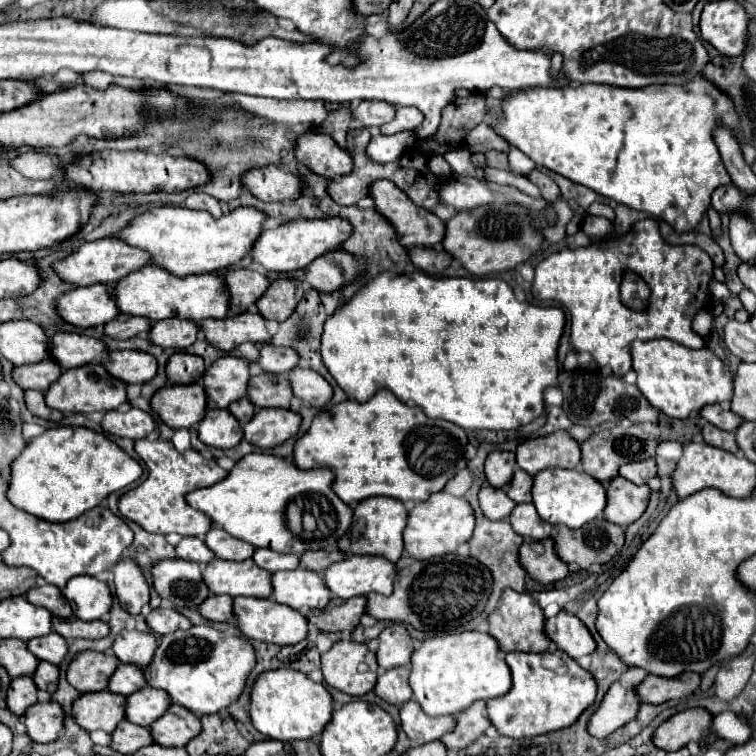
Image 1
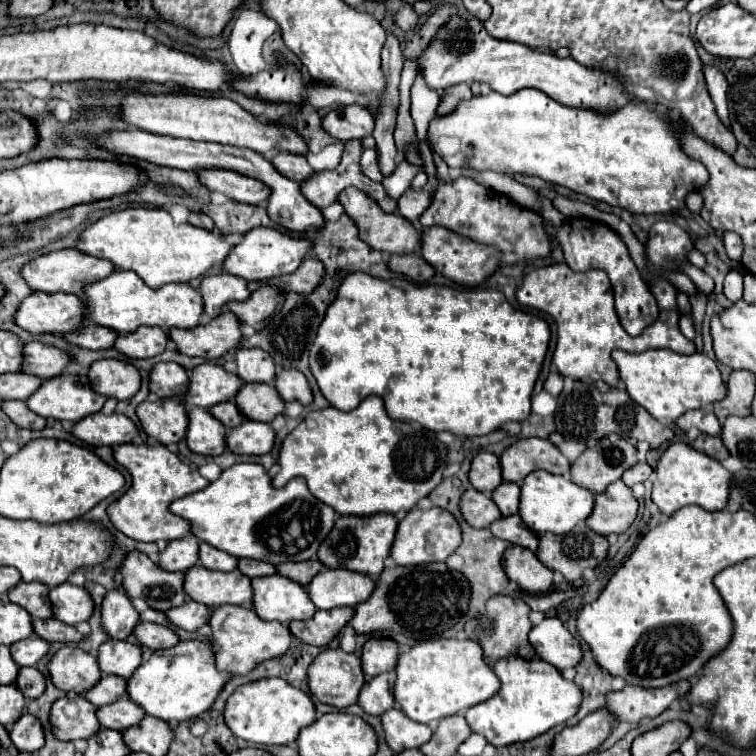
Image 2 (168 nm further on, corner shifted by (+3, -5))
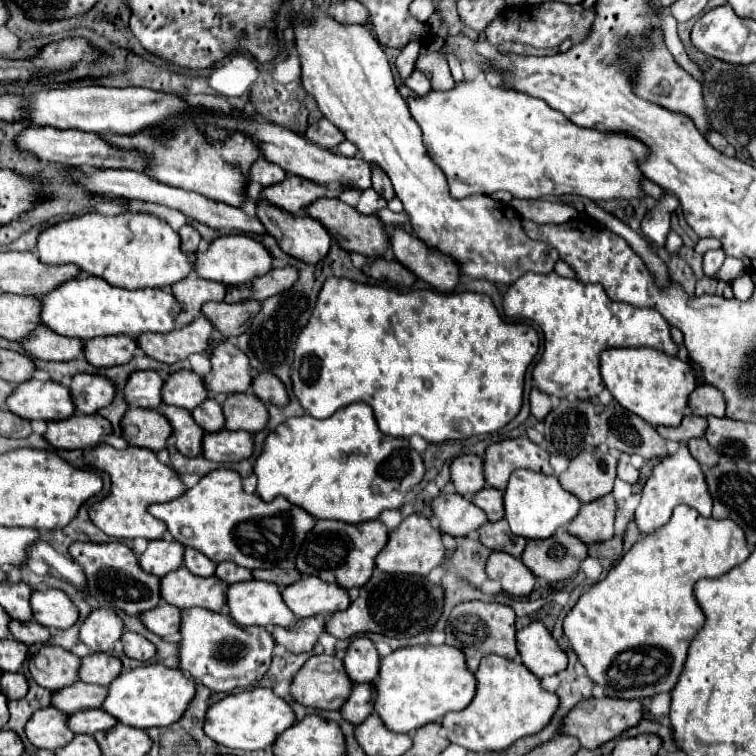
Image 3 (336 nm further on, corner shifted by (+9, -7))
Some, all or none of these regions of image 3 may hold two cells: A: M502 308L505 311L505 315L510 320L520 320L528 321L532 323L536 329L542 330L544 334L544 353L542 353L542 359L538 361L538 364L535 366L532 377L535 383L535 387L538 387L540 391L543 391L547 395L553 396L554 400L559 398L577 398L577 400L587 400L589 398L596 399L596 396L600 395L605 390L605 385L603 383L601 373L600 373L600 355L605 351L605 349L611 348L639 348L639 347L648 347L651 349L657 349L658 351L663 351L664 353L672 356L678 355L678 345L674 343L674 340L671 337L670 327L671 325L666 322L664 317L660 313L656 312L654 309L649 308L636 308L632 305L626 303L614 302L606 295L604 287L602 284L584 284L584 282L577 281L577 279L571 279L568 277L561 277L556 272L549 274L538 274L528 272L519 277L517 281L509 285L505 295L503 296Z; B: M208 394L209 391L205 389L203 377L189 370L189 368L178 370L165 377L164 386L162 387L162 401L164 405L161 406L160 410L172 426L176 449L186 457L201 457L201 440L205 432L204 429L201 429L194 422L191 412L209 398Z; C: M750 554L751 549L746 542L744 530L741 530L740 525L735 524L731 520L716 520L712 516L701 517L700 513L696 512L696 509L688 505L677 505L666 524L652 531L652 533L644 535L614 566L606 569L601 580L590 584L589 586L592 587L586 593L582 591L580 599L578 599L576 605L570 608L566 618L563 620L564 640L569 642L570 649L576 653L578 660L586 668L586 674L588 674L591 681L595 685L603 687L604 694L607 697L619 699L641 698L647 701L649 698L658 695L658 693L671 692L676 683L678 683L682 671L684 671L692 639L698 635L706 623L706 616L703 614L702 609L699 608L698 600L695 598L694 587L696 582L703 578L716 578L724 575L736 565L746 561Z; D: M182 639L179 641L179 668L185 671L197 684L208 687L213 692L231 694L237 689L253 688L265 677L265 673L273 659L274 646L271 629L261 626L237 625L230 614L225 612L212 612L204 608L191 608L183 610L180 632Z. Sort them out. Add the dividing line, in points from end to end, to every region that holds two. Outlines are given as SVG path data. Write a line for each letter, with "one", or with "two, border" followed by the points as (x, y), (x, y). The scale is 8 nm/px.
A: one
B: two, border (164, 405), (179, 406), (191, 411)
C: one
D: one

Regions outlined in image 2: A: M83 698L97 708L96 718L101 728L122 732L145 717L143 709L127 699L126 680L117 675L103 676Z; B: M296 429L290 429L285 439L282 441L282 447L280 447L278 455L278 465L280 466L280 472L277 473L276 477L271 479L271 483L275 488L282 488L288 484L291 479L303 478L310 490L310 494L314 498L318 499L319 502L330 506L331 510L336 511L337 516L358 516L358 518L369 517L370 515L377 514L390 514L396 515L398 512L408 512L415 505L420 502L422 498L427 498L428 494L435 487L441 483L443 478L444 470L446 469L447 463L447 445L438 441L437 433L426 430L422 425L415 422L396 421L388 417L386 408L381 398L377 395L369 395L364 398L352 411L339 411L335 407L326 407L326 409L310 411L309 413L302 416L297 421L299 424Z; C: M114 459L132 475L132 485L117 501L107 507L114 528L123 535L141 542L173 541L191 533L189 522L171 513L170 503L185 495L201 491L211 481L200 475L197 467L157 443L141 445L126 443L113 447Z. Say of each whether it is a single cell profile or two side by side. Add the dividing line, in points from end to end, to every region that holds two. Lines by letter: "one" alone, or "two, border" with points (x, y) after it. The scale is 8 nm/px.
A: two, border (126, 698), (119, 698), (97, 708)
B: one
C: one

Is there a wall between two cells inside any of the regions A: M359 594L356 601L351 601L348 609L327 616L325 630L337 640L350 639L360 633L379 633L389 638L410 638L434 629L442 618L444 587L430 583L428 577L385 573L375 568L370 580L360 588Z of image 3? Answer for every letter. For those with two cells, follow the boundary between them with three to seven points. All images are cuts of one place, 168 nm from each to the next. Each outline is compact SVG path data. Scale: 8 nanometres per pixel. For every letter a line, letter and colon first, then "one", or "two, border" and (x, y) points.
A: one

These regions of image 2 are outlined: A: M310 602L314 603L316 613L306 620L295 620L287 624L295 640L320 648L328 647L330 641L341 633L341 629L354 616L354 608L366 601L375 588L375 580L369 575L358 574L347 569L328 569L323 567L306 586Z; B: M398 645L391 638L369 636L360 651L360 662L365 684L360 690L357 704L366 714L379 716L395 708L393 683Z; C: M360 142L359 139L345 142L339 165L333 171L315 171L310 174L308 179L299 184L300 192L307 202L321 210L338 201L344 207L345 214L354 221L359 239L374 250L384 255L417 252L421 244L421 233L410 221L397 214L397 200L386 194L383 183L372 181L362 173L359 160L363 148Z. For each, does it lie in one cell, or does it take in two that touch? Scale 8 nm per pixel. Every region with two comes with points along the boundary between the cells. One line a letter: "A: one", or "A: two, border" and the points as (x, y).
A: two, border (353, 608), (349, 606), (334, 606), (329, 609), (316, 610)
B: two, border (394, 670), (380, 672), (366, 681)
C: two, border (337, 200), (337, 195), (346, 186), (351, 185), (361, 190), (386, 212), (396, 213)

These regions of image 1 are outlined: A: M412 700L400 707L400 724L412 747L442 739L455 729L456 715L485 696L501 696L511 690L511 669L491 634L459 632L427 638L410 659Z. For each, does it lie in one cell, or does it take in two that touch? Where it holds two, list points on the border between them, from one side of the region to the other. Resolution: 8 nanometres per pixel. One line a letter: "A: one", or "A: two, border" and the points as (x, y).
A: two, border (412, 699), (428, 715), (452, 714), (454, 716)

